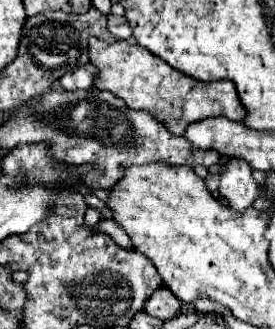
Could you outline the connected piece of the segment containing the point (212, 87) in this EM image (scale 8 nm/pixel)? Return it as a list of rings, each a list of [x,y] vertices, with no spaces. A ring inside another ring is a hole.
[[[89,37],[89,63],[99,69],[93,85],[97,89],[111,91],[115,97],[123,99],[129,109],[147,111],[157,121],[161,121],[173,135],[183,135],[189,123],[203,117],[223,115],[233,121],[243,121],[245,109],[239,103],[235,85],[231,81],[197,81],[181,71],[175,71],[163,59],[151,55],[151,51],[139,47],[131,41],[107,43],[97,37]]]

